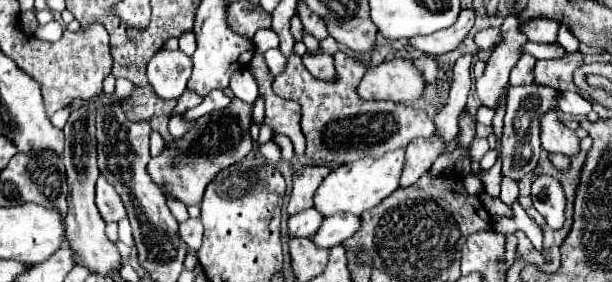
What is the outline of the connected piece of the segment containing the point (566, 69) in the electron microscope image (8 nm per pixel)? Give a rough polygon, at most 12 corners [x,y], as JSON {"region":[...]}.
{"region":[[573,53],[543,59],[535,65],[535,83],[557,91],[579,91],[573,71],[591,63],[589,55]]}

